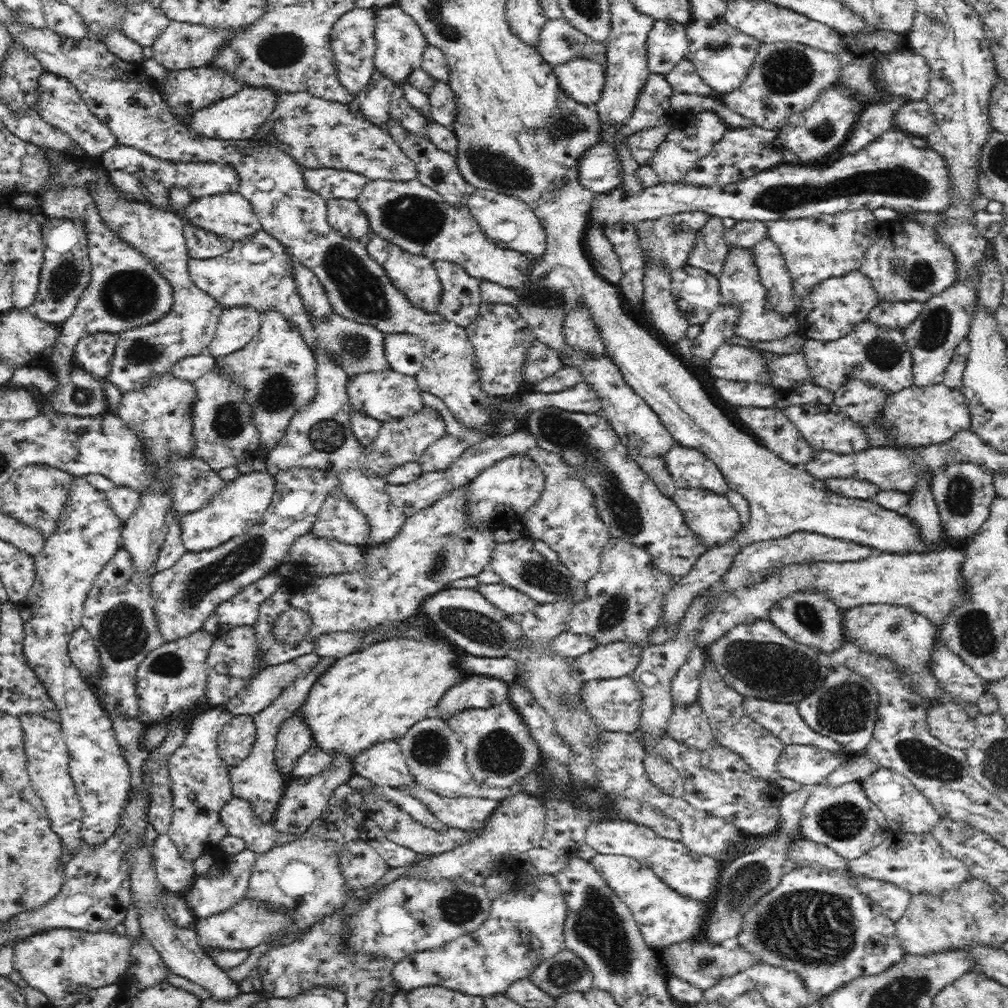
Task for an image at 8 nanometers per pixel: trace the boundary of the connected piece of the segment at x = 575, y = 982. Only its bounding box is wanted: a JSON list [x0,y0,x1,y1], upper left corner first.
[530,948,593,997]

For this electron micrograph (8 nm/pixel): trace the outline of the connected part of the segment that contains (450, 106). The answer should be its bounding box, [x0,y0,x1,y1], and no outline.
[427,77,455,127]

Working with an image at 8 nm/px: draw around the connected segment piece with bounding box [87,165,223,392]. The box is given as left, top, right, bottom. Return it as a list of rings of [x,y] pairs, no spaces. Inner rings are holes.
[[[104,166],[92,169],[93,179],[87,184],[96,214],[109,232],[136,250],[148,265],[154,268],[172,287],[171,309],[148,324],[121,330],[112,356],[108,379],[116,383],[121,392],[137,389],[144,381],[168,372],[176,360],[198,354],[212,340],[223,307],[206,292],[196,287],[189,274],[190,256],[185,236],[185,225],[171,210],[158,209],[150,203],[135,201],[124,195],[112,181]]]

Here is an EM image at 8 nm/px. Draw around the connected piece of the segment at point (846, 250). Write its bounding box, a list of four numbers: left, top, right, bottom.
[767,209,881,311]

